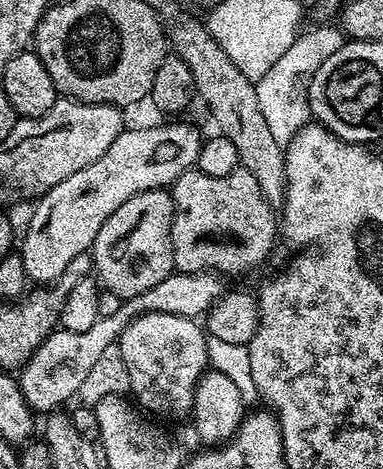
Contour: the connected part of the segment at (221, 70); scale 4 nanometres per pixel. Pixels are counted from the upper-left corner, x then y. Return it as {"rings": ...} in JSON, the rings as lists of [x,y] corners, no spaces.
{"rings":[[[187,18],[184,22],[177,23],[172,30],[170,27],[169,42],[174,53],[178,54],[181,60],[185,60],[185,64],[189,64],[189,72],[193,72],[193,84],[198,101],[203,101],[211,109],[211,118],[219,125],[218,133],[236,146],[240,167],[247,170],[249,176],[253,176],[253,180],[257,180],[257,188],[261,188],[261,196],[265,196],[265,200],[273,208],[282,207],[287,187],[283,155],[285,146],[284,143],[273,140],[273,132],[269,132],[269,124],[261,112],[261,104],[257,104],[255,82],[247,78],[245,72],[241,72],[241,68],[237,68],[237,64],[233,64],[229,56],[225,56],[225,52],[221,52],[221,44],[213,40],[213,36],[200,19],[198,22],[195,18]]]}

